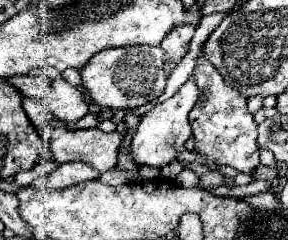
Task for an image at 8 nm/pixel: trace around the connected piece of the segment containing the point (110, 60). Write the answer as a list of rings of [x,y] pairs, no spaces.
[[[126,46],[102,50],[80,70],[82,86],[90,92],[90,100],[98,106],[110,110],[134,110],[146,102],[156,100],[164,92],[166,72],[162,58],[164,52],[160,46]]]

